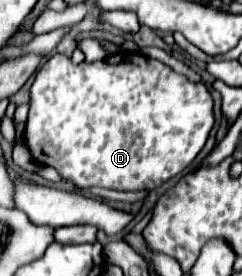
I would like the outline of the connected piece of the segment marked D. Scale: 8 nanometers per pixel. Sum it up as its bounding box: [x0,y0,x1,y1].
[24,49,214,191]

